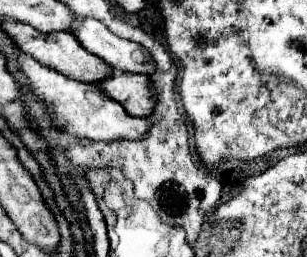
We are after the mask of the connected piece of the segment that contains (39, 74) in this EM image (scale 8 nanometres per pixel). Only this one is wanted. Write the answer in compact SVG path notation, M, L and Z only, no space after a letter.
M18 53L18 67L28 77L32 93L50 111L52 123L70 135L76 135L80 139L90 139L90 141L114 141L114 139L122 139L122 137L140 139L146 133L146 129L150 129L150 121L128 115L122 105L118 105L116 101L106 97L94 83L82 83L76 79L70 79L46 65L38 63L34 57L30 57L26 53Z

